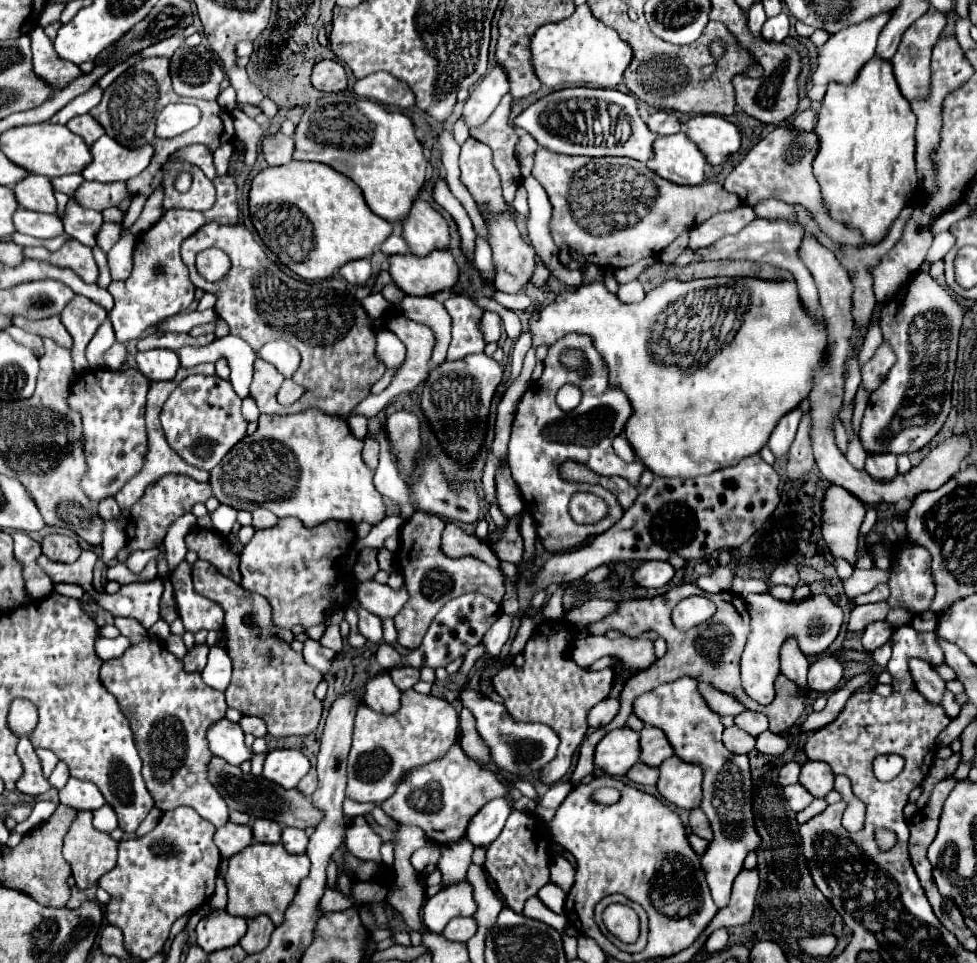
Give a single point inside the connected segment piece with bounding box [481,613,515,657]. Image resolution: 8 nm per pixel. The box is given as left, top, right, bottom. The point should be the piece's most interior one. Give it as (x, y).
(495, 639)

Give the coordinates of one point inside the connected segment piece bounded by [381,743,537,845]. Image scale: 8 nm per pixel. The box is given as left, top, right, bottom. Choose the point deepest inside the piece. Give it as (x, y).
(440, 798)

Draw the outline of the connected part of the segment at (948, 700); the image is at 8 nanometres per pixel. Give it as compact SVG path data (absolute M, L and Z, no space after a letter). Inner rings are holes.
M946 690L943 694L941 706L951 719L957 717L961 711L961 707L955 702L954 694L948 690Z

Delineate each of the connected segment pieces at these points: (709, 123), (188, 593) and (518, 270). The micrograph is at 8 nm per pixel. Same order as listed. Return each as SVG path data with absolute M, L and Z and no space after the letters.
M695 115L685 125L685 135L699 147L711 165L721 165L741 145L739 127L721 115Z
M181 561L173 571L173 587L181 611L181 621L187 631L219 631L223 627L223 609L215 601L209 601L207 597L195 593L191 583L191 565L187 561Z
M489 217L487 229L489 229L489 245L493 249L495 271L497 271L497 279L493 285L503 293L511 293L511 295L525 293L535 273L535 249L521 239L519 229L509 217Z

